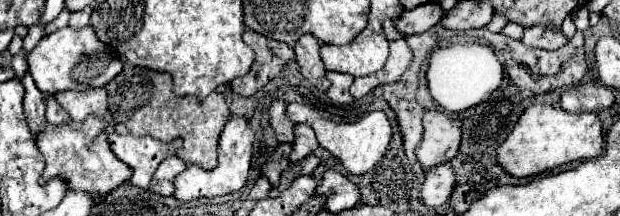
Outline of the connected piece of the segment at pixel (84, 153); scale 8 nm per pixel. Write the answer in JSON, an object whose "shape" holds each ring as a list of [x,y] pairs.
{"shape":[[[91,117],[85,119],[83,123],[69,121],[65,125],[51,125],[47,123],[43,135],[37,139],[37,147],[41,151],[47,163],[41,176],[41,183],[46,183],[53,177],[59,177],[67,181],[67,187],[71,191],[85,191],[93,193],[93,199],[103,199],[107,193],[123,185],[125,181],[131,179],[131,167],[127,167],[123,161],[115,159],[111,155],[111,149],[107,147],[107,135],[105,135],[107,123]]]}

